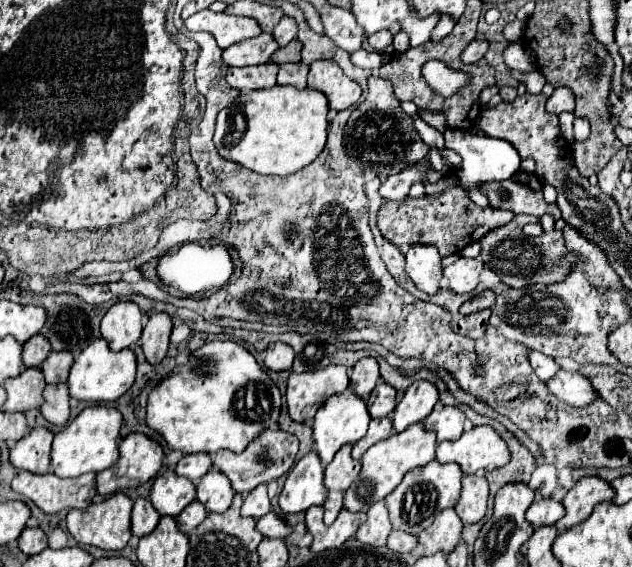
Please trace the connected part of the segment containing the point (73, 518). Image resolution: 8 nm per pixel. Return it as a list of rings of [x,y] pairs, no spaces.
[[[115,493],[107,501],[91,505],[85,511],[71,509],[67,515],[67,531],[73,535],[77,543],[93,545],[105,551],[123,549],[131,539],[131,509],[133,509],[133,501],[123,493]]]

